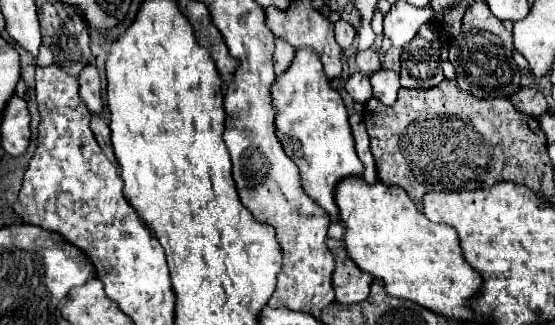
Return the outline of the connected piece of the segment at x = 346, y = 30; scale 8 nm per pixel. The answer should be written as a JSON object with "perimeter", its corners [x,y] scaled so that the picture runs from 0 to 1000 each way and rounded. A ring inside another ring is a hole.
{"perimeter":[[[613,58],[605,71],[605,126],[609,126],[609,138],[616,151],[627,151],[638,120],[641,120],[641,89],[634,77],[627,77],[620,58]]]}

